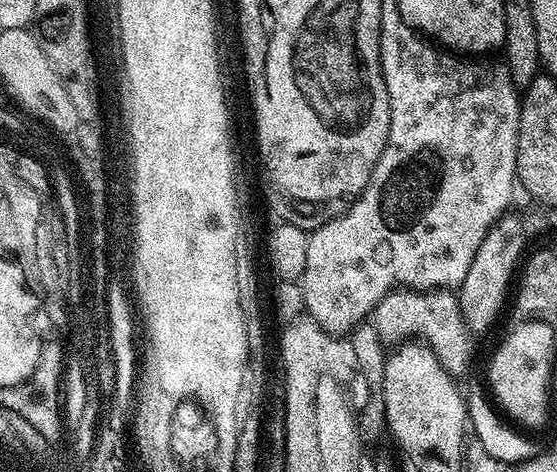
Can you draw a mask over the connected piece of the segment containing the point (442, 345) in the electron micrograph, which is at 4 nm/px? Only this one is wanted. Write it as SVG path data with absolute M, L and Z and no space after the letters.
M394 289L377 304L371 314L371 322L385 343L401 343L406 339L420 338L451 375L463 372L473 357L474 338L465 325L461 302L458 294L448 289Z

